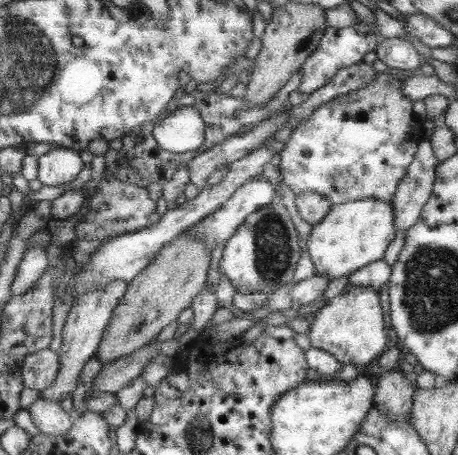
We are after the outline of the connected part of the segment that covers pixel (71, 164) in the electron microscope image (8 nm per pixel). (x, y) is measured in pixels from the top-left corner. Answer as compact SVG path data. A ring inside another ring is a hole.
M51 148L40 156L38 180L47 186L63 186L81 174L87 164L79 151L65 148Z

